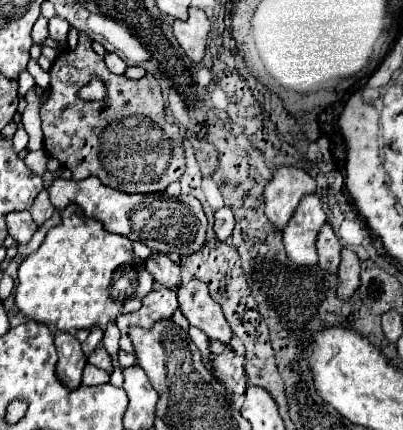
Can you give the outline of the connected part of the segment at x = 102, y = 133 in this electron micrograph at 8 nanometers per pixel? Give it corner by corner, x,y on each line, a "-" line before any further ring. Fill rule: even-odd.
79,32
79,46
75,50
63,50
53,62
49,76
51,96
41,106
43,144
49,156
73,172
75,180
97,176
103,184
119,192
151,194
163,192
183,176
185,152
181,132
177,124
165,120
161,86
151,74
129,80
109,72
103,58
91,48
87,34
-
93,76
103,80
107,96
97,102
87,102
77,92

